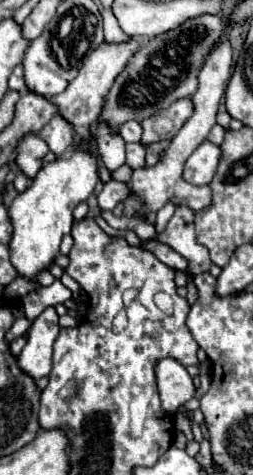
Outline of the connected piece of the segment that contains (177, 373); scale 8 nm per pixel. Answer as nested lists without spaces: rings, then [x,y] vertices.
[[[159,359],[155,367],[155,377],[157,377],[157,387],[159,387],[159,397],[163,409],[173,415],[177,409],[195,397],[195,385],[187,369],[177,363],[177,359]]]

